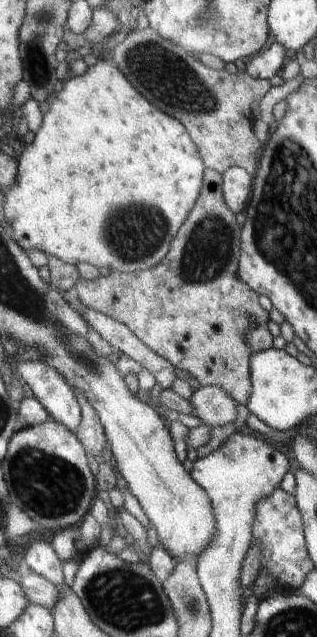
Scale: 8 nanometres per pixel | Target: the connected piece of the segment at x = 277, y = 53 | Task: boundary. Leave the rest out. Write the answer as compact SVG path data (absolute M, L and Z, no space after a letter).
M271 41L262 51L246 60L245 71L254 79L270 80L285 67L286 48L276 41Z

